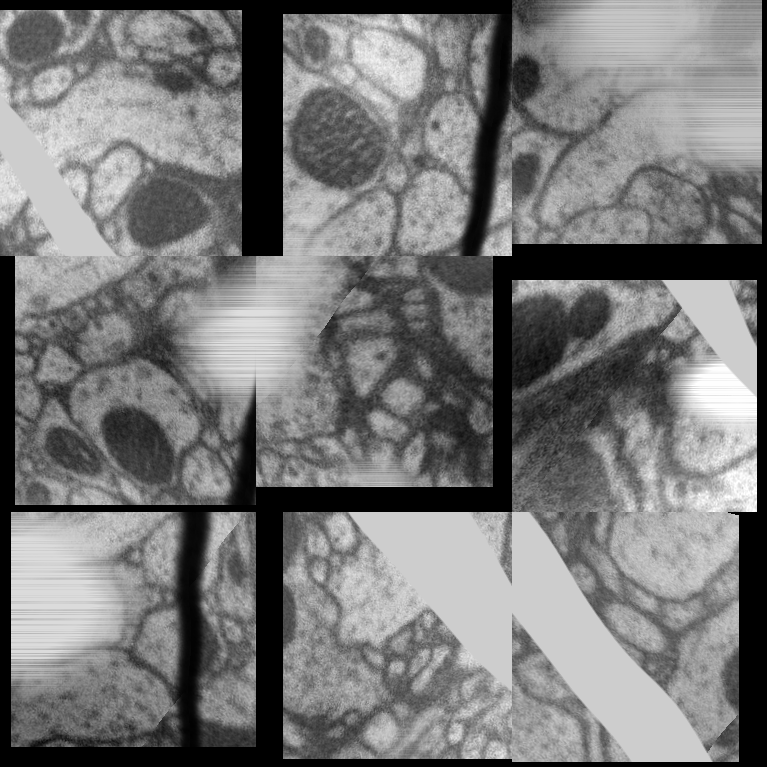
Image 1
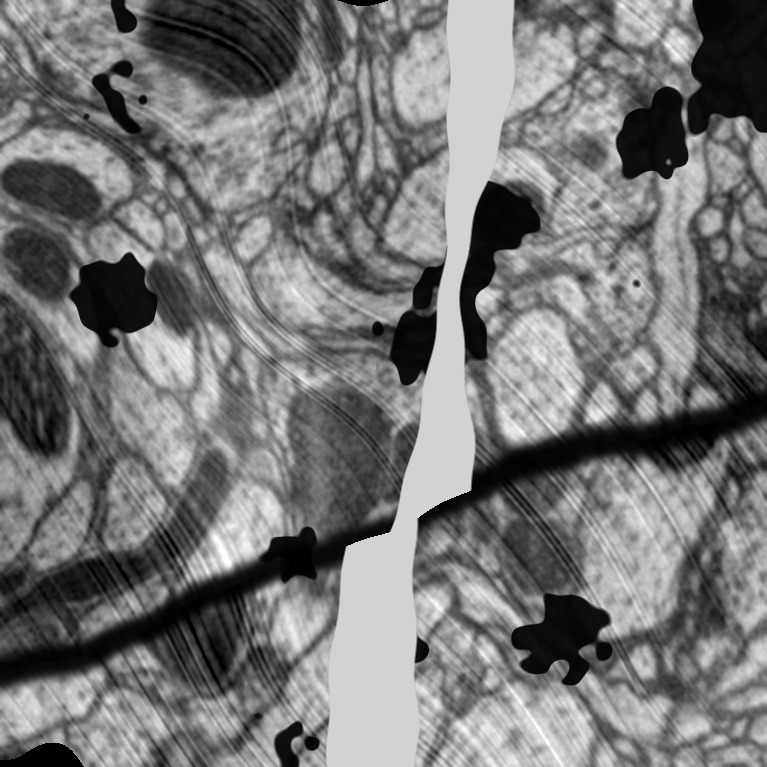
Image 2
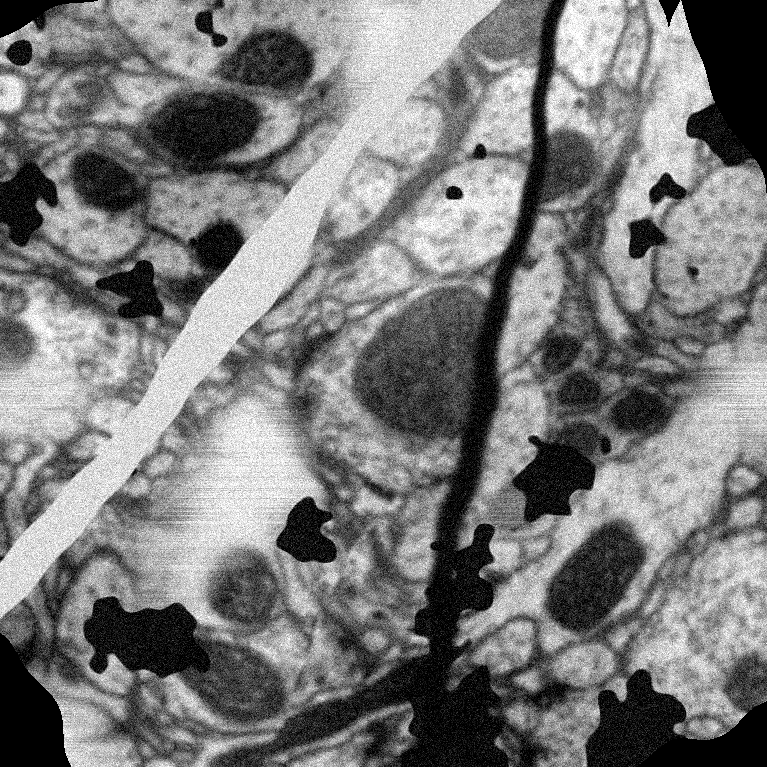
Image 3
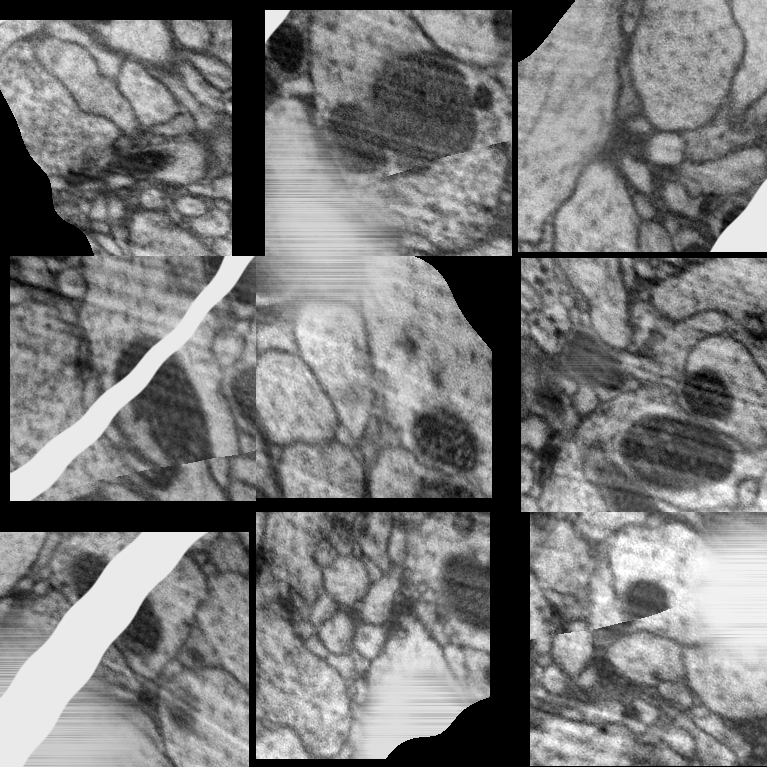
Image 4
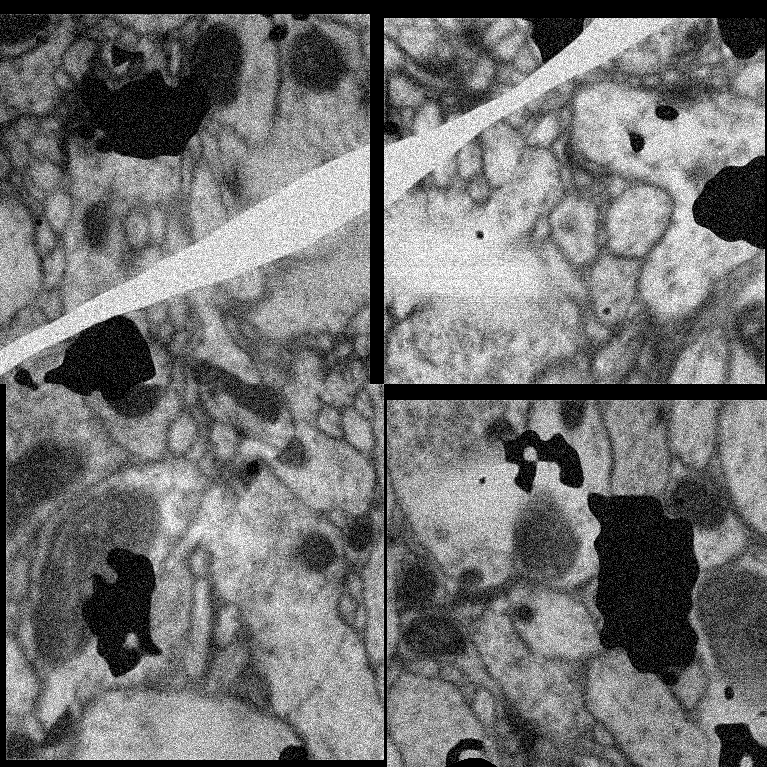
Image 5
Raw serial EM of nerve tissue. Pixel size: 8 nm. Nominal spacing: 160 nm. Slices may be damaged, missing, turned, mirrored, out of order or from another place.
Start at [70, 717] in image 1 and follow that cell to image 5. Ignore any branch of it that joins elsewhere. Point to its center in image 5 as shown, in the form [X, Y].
[625, 695]

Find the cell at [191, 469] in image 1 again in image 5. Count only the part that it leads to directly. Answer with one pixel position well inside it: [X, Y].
[613, 281]

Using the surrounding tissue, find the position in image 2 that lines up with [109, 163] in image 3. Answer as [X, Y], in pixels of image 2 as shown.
[29, 193]

